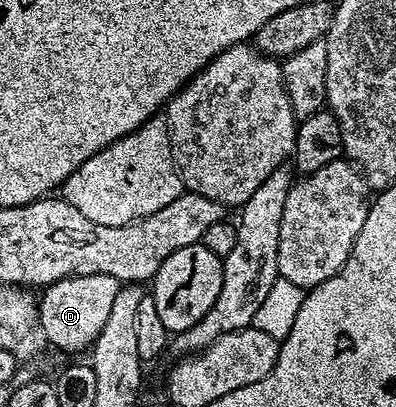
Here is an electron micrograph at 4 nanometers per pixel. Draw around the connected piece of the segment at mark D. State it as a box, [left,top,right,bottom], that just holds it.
[37,275,120,353]

